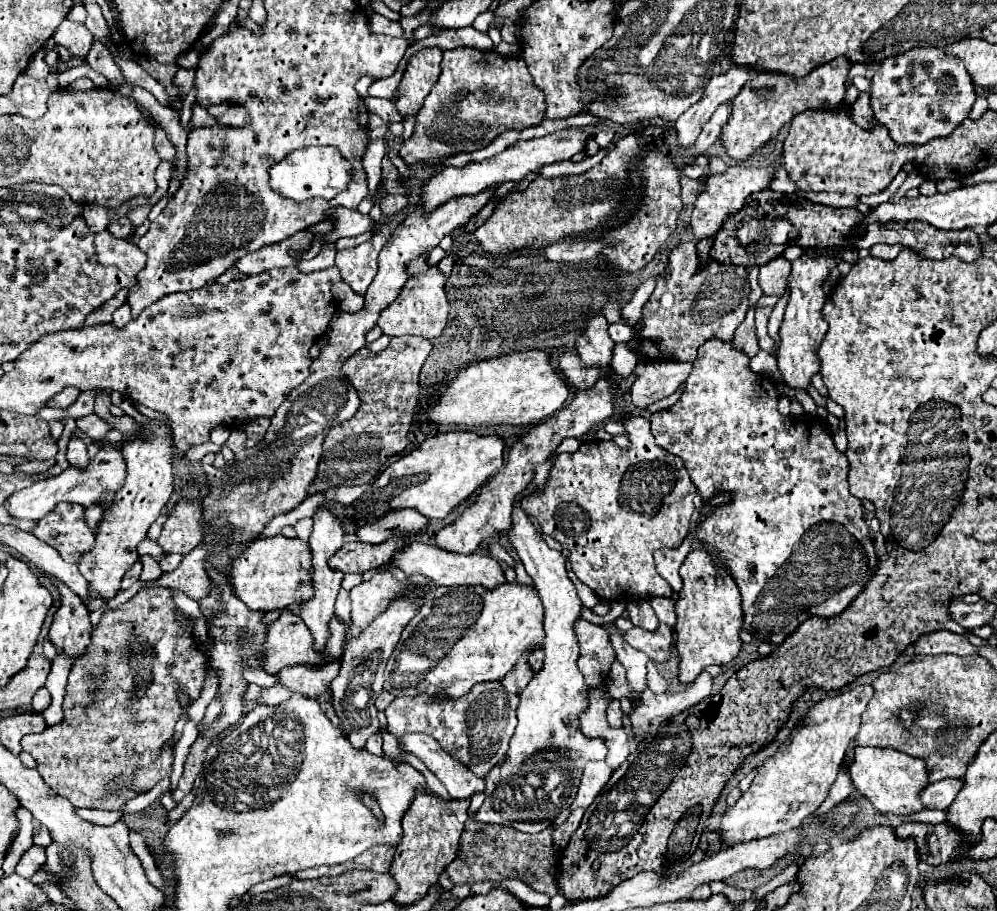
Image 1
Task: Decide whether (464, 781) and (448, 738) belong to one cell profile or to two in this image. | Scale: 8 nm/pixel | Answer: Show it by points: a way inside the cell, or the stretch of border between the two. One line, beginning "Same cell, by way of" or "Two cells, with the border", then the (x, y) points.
Two cells, with the border (400, 741), (405, 734), (421, 733), (432, 736), (446, 753), (449, 753), (457, 762), (462, 763), (464, 767), (472, 771), (477, 778), (485, 780)

